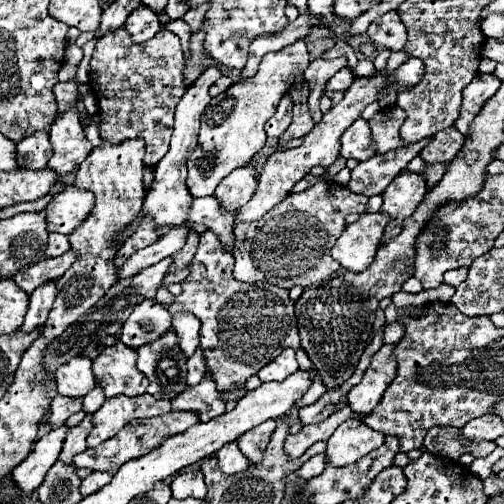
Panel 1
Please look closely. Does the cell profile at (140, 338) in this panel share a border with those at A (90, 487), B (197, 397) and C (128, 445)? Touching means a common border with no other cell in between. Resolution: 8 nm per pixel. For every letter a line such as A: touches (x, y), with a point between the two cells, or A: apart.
A: apart
B: apart
C: apart

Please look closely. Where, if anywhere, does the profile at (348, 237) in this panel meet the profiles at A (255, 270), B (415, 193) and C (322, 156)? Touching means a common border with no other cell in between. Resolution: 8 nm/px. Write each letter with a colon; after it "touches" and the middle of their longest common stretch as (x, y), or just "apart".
A: touches (333, 246)
B: touches (386, 225)
C: apart

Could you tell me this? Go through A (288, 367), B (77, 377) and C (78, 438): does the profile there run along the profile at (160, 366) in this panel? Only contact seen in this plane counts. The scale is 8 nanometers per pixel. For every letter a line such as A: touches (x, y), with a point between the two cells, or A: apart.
A: apart
B: apart
C: apart

